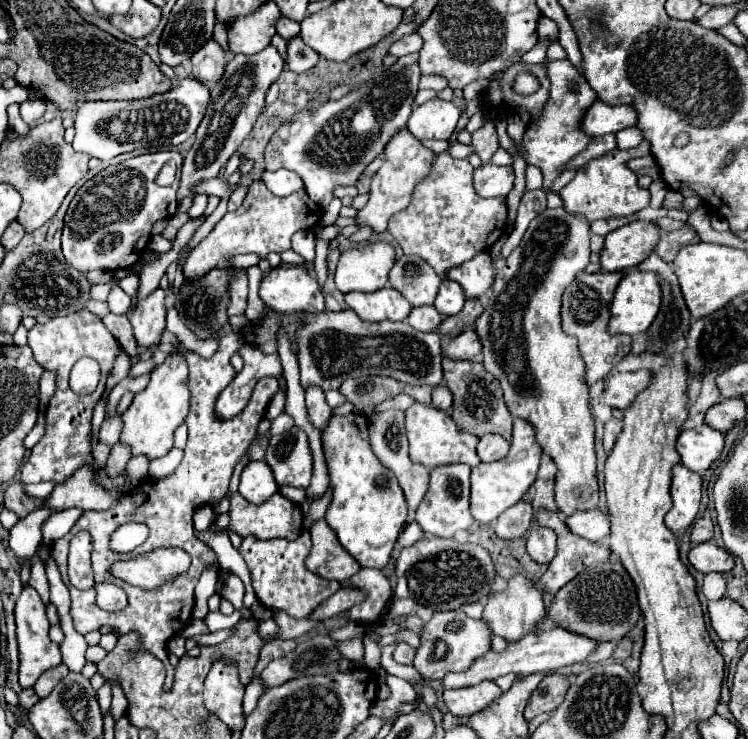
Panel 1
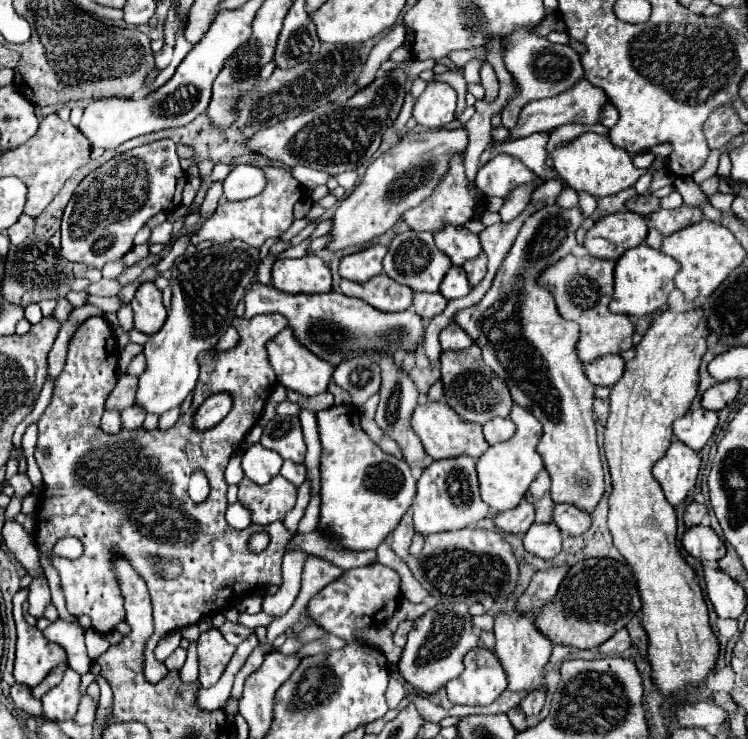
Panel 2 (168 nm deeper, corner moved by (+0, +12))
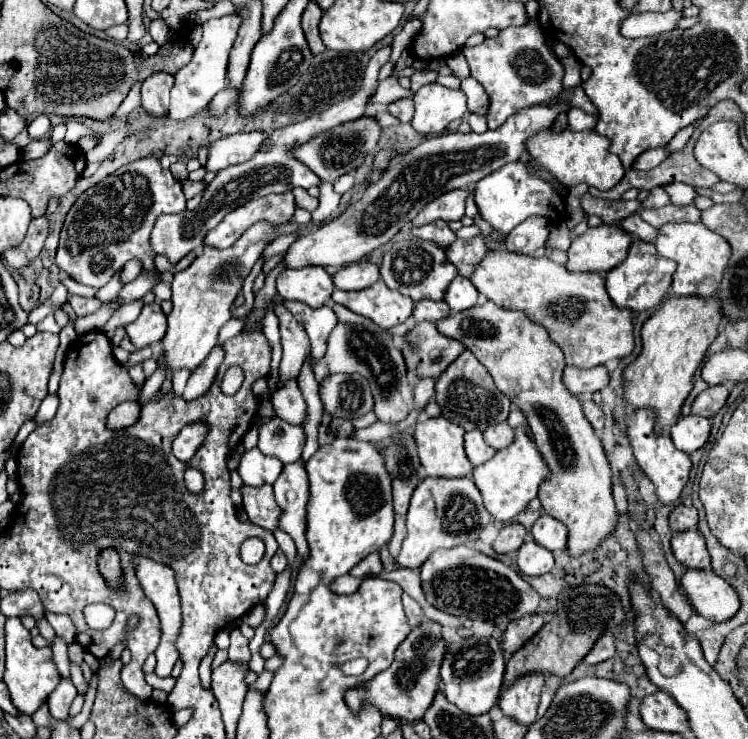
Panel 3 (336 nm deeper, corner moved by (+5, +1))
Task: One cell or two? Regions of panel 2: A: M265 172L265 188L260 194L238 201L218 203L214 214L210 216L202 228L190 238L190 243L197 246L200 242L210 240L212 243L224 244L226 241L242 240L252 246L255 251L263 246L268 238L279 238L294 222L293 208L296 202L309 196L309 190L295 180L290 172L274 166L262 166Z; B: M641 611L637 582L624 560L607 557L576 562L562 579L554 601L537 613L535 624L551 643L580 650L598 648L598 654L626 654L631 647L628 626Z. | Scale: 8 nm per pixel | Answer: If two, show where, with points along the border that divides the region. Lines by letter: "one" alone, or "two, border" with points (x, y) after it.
A: one
B: two, border (627, 627), (621, 627), (596, 647)

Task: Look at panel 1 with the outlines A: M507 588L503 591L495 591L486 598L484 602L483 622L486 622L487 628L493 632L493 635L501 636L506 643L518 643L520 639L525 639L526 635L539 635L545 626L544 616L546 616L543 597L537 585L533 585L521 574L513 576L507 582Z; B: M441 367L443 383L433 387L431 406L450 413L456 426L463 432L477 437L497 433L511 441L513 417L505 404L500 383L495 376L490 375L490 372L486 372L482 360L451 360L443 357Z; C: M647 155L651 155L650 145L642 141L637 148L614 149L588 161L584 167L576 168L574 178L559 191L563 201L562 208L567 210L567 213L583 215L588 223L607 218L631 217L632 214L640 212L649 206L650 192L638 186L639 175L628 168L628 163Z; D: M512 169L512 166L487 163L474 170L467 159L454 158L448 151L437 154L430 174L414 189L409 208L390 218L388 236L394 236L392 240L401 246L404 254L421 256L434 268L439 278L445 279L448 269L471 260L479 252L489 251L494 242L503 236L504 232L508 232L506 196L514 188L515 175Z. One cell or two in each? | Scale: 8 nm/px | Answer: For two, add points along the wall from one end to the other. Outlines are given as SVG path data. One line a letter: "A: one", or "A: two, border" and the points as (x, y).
A: one
B: two, border (444, 382), (452, 397), (450, 412)
C: one
D: two, border (475, 170), (472, 174), (472, 187), (480, 195), (483, 197), (498, 196), (505, 199)

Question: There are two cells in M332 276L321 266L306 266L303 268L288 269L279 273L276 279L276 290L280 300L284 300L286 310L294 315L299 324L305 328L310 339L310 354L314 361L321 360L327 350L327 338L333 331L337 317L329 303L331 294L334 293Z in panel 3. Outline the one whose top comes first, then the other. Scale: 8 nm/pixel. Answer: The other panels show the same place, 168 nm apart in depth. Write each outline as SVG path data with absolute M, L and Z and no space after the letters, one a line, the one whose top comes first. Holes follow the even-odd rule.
M321 266L285 268L276 279L276 290L280 300L300 301L312 308L328 304L334 289L336 288L332 276Z
M293 301L284 302L284 306L305 328L310 339L312 359L314 361L321 360L327 350L327 338L329 338L329 334L333 331L337 321L331 303L319 308L312 308L303 302Z

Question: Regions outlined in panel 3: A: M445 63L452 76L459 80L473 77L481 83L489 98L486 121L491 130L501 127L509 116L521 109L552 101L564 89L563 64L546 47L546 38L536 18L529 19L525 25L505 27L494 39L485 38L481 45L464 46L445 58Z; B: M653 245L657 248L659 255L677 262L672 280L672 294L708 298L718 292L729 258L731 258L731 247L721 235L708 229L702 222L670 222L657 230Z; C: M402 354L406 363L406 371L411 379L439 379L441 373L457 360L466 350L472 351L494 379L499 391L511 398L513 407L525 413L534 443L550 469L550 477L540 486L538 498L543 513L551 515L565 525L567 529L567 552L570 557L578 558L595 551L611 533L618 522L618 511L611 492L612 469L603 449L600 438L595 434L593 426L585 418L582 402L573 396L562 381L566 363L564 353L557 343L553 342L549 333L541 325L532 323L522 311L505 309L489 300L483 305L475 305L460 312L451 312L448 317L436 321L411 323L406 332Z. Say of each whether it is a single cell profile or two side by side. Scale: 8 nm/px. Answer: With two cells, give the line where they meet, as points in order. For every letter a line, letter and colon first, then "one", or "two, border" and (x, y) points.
A: two, border (460, 50), (468, 65), (470, 76)
B: one
C: two, border (436, 324), (436, 328), (442, 334), (459, 339), (466, 349)

